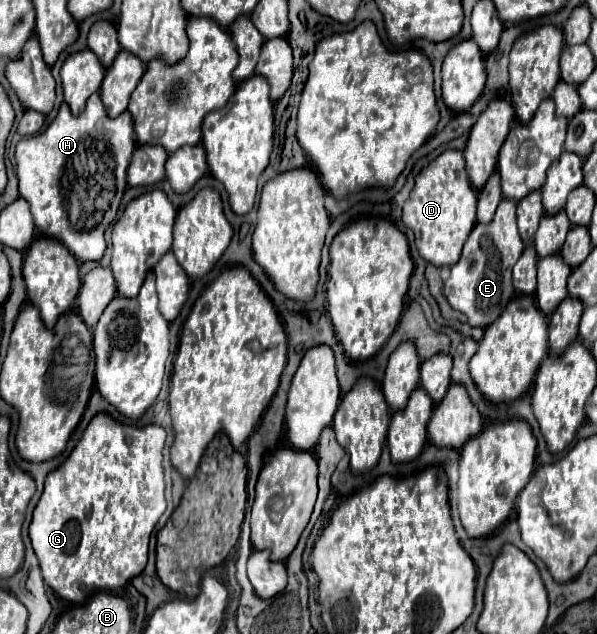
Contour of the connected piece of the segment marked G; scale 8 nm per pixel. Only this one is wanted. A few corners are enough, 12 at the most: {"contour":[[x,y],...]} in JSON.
{"contour":[[96,414],[46,476],[30,540],[64,600],[148,562],[158,424]]}

